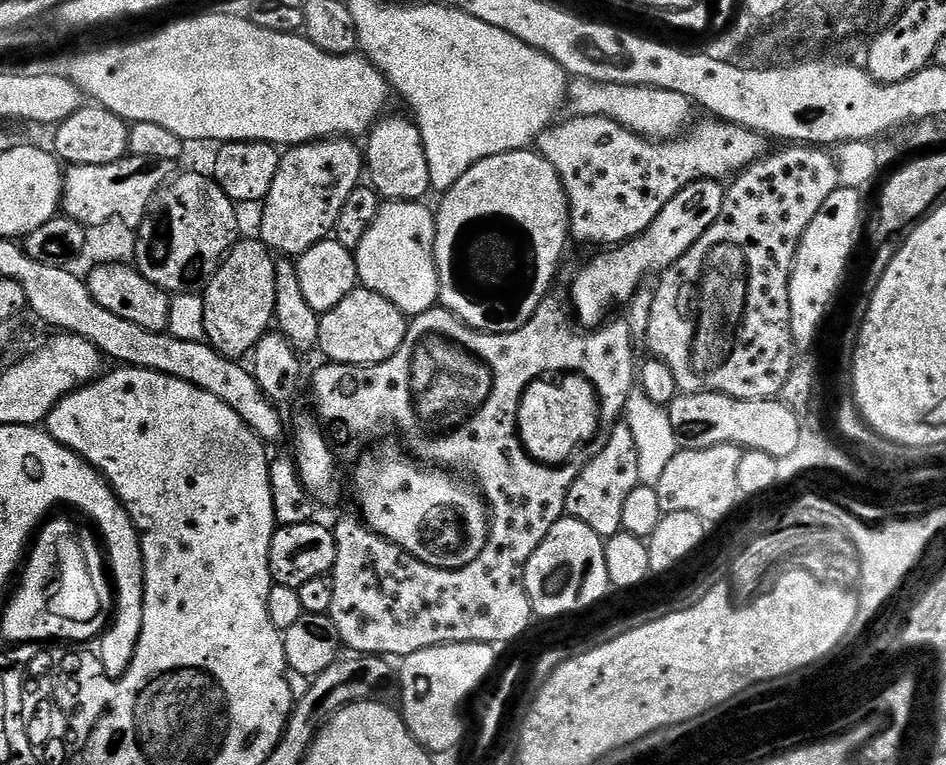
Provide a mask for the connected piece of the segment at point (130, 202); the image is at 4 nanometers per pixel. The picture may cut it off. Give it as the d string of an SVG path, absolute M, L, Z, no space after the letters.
M131 154L106 166L73 164L64 172L63 215L83 224L86 229L112 220L120 220L133 230L139 229L160 192L177 175L176 167L175 160L151 160Z

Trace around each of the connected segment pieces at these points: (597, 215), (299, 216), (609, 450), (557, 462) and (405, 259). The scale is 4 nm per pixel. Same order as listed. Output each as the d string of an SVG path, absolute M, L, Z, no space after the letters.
M572 116L565 124L559 124L548 127L536 139L534 148L545 156L554 170L558 170L568 195L571 239L581 240L584 244L619 246L625 240L635 240L647 230L650 222L654 222L654 218L658 218L658 214L662 214L666 202L686 186L699 180L727 181L727 176L735 177L769 151L769 141L759 132L715 118L704 118L701 124L693 123L683 138L659 142L631 132L605 116Z
M348 138L331 140L313 140L310 144L298 144L289 147L281 155L278 174L274 174L274 186L270 186L270 194L262 201L264 217L260 220L260 239L273 253L284 258L298 258L310 246L329 239L336 231L338 214L342 214L342 206L346 206L346 198L350 198L350 190L361 183L360 175L366 172L366 160Z
M621 422L609 434L606 446L585 464L574 486L570 486L565 513L578 522L586 522L586 526L590 526L590 530L602 538L617 536L622 531L622 512L626 498L638 485L638 450L634 446L634 434L630 434L627 423Z
M542 370L540 374L532 376L520 390L514 410L514 436L524 452L524 456L546 470L566 470L572 466L576 454L592 444L598 444L600 432L604 426L604 398L598 384L584 372L584 370Z
M393 200L391 202L381 203L380 209L378 210L378 218L374 218L370 230L366 230L366 238L362 238L360 245L354 249L357 281L363 287L374 290L374 294L382 294L382 298L394 302L394 306L398 306L398 310L409 318L437 307L440 298L440 279L438 278L438 270L436 269L436 218L433 209L431 207L428 209L426 205L427 203L414 200Z

